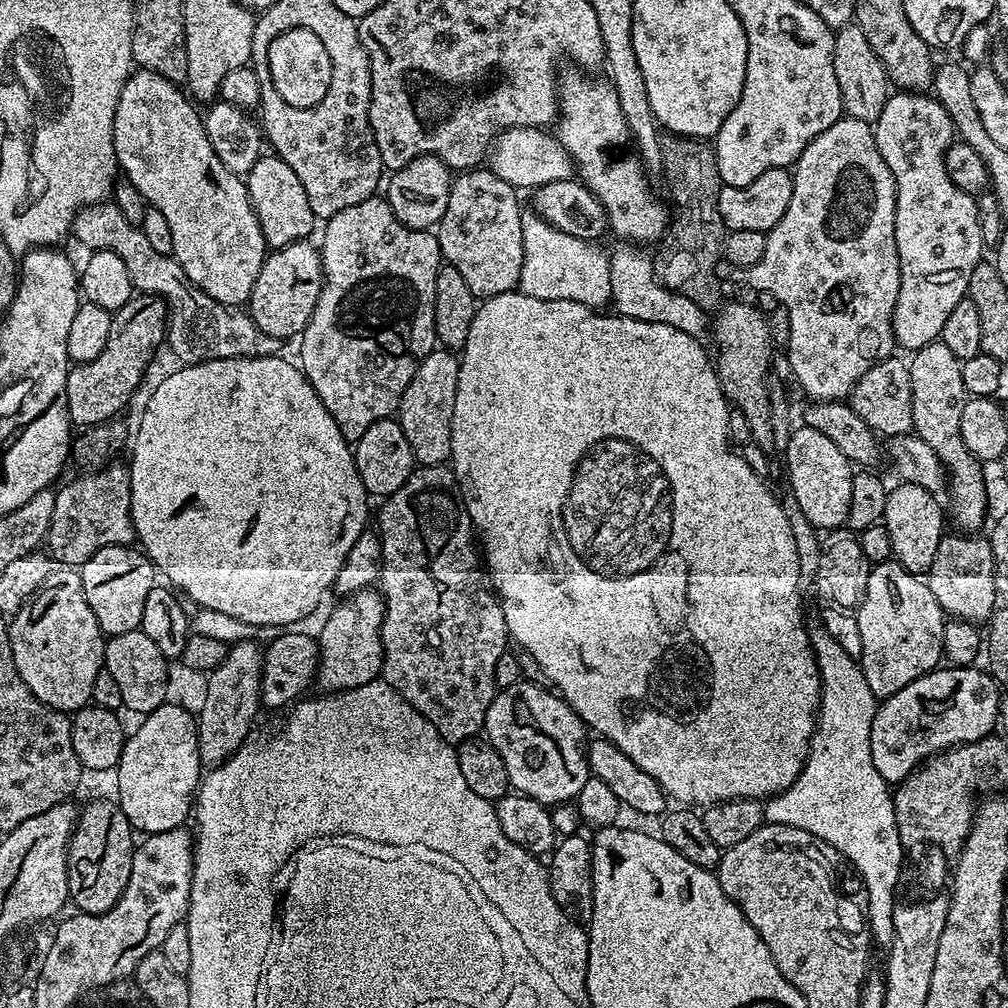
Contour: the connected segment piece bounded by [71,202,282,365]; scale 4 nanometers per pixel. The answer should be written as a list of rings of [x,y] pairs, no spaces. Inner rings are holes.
[[[115,202],[88,204],[76,213],[72,220],[71,235],[92,252],[110,250],[122,258],[130,274],[130,282],[137,293],[158,296],[168,306],[167,347],[172,347],[181,365],[201,364],[207,360],[226,358],[262,358],[281,351],[282,342],[262,330],[258,330],[247,311],[210,298],[198,286],[184,277],[182,266],[176,257],[158,252],[146,239],[146,234],[118,210]]]

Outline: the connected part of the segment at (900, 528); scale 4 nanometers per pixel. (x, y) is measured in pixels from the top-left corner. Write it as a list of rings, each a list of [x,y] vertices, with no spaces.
[[[903,482],[897,483],[897,488],[894,486],[888,488],[888,497],[886,498],[886,510],[884,511],[883,518],[883,526],[886,531],[890,534],[890,546],[892,547],[893,557],[897,560],[897,562],[907,570],[907,572],[915,572],[917,574],[927,573],[928,567],[930,566],[930,562],[934,562],[934,553],[938,550],[938,542],[941,540],[943,536],[946,534],[946,528],[944,528],[944,520],[946,524],[946,512],[940,509],[940,504],[938,501],[937,493],[931,492],[930,490],[926,490],[922,486],[918,486],[917,484],[905,484]]]

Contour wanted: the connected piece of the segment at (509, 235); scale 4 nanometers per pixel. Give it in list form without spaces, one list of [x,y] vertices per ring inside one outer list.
[[[481,166],[471,170],[464,170],[453,179],[452,189],[446,202],[446,214],[442,214],[434,235],[440,243],[441,257],[462,274],[466,286],[478,298],[487,298],[506,294],[513,291],[520,283],[522,274],[522,205],[517,189],[511,188],[498,174],[494,174],[487,167]]]

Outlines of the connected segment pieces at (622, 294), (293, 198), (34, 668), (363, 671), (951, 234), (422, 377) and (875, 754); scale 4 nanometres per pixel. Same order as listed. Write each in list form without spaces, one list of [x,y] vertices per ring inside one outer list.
[[[620,244],[616,247],[618,248],[609,255],[609,264],[611,305],[617,315],[634,318],[636,321],[662,322],[697,338],[703,337],[704,332],[707,333],[710,326],[707,311],[695,305],[690,298],[678,295],[661,284],[653,270],[651,257],[642,253],[645,251],[632,244]]]
[[[275,154],[261,155],[258,162],[249,170],[246,177],[248,201],[252,203],[252,213],[264,235],[265,245],[269,249],[284,248],[295,240],[308,240],[311,237],[312,224],[317,223],[315,214],[310,210],[310,201],[306,199],[306,190],[298,182],[298,174],[282,162]]]
[[[60,566],[49,574],[35,596],[11,617],[8,637],[22,682],[43,704],[69,714],[89,707],[94,678],[104,666],[106,637],[86,602],[75,567]]]
[[[368,587],[352,595],[345,595],[341,604],[324,620],[318,631],[320,665],[316,667],[315,683],[321,684],[325,693],[345,692],[377,679],[384,666],[384,647],[380,641],[380,627],[384,621],[384,598],[375,587]]]
[[[893,91],[886,106],[882,106],[882,114],[878,114],[874,121],[874,131],[878,154],[886,158],[886,166],[890,166],[890,174],[894,174],[896,183],[894,238],[898,246],[900,289],[892,315],[892,329],[901,349],[915,350],[939,341],[946,318],[950,318],[954,306],[958,306],[958,302],[968,295],[970,274],[974,274],[974,266],[981,263],[980,251],[986,248],[978,222],[978,200],[966,194],[966,190],[958,190],[950,174],[946,174],[944,155],[954,143],[954,129],[950,114],[935,95]]]
[[[443,346],[437,347],[418,366],[418,370],[414,370],[414,378],[410,378],[410,386],[406,386],[402,394],[398,419],[417,465],[443,465],[451,457],[452,419],[459,373],[460,356]]]
[[[937,666],[922,678],[910,682],[910,686],[902,686],[898,694],[883,697],[874,714],[874,722],[870,726],[870,758],[874,758],[874,770],[882,774],[888,785],[895,786],[901,780],[905,780],[937,752],[946,752],[958,744],[973,744],[983,736],[993,735],[1000,718],[1002,689],[995,679],[983,667],[981,668]]]

